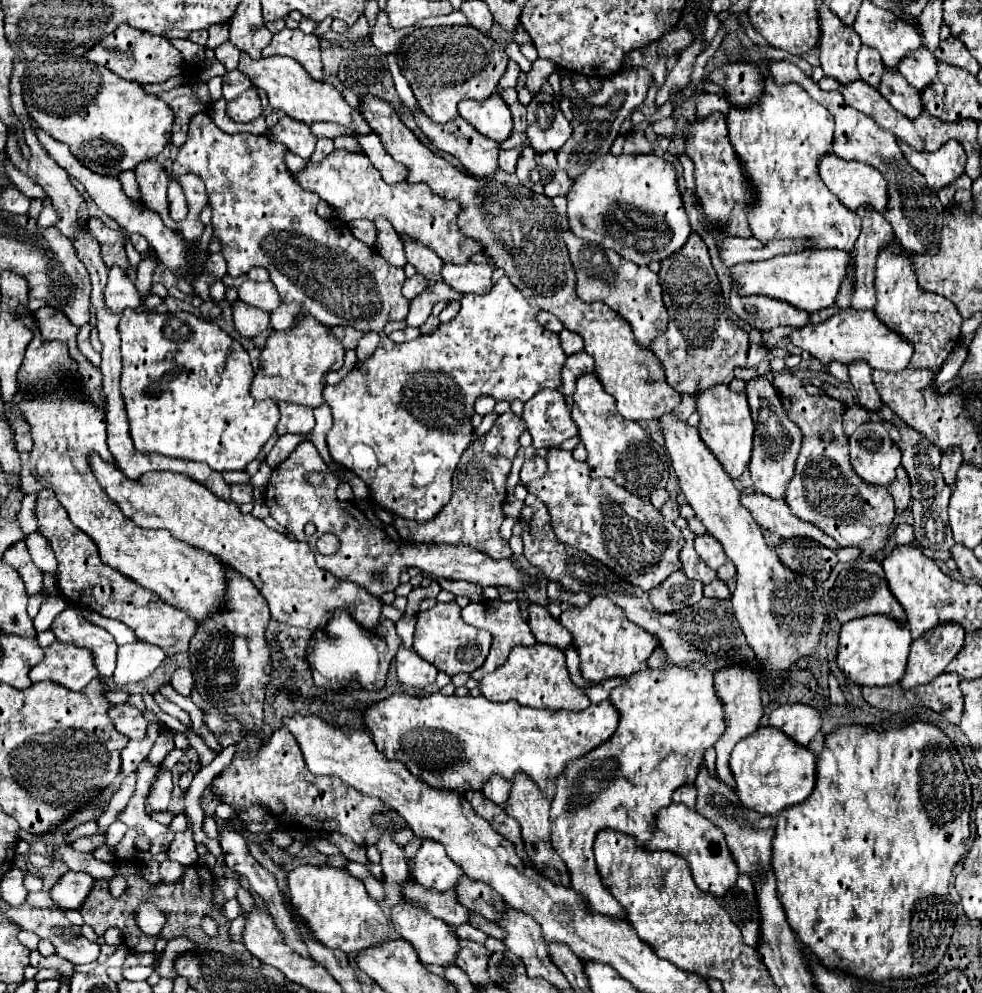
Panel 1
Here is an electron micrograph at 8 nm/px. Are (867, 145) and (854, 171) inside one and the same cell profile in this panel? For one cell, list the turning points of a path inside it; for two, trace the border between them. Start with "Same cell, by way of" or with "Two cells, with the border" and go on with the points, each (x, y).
Two cells, with the border (831, 151), (834, 151), (844, 160), (865, 162), (878, 169), (884, 175), (887, 182), (887, 206), (886, 209), (883, 209), (883, 212)

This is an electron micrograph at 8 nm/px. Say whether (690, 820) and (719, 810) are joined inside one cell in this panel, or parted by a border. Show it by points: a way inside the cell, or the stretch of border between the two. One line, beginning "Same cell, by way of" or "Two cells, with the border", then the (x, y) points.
Two cells, with the border (696, 809), (702, 816), (705, 816), (710, 822), (713, 822), (724, 831), (728, 848), (730, 848), (734, 858), (737, 860), (740, 875)

